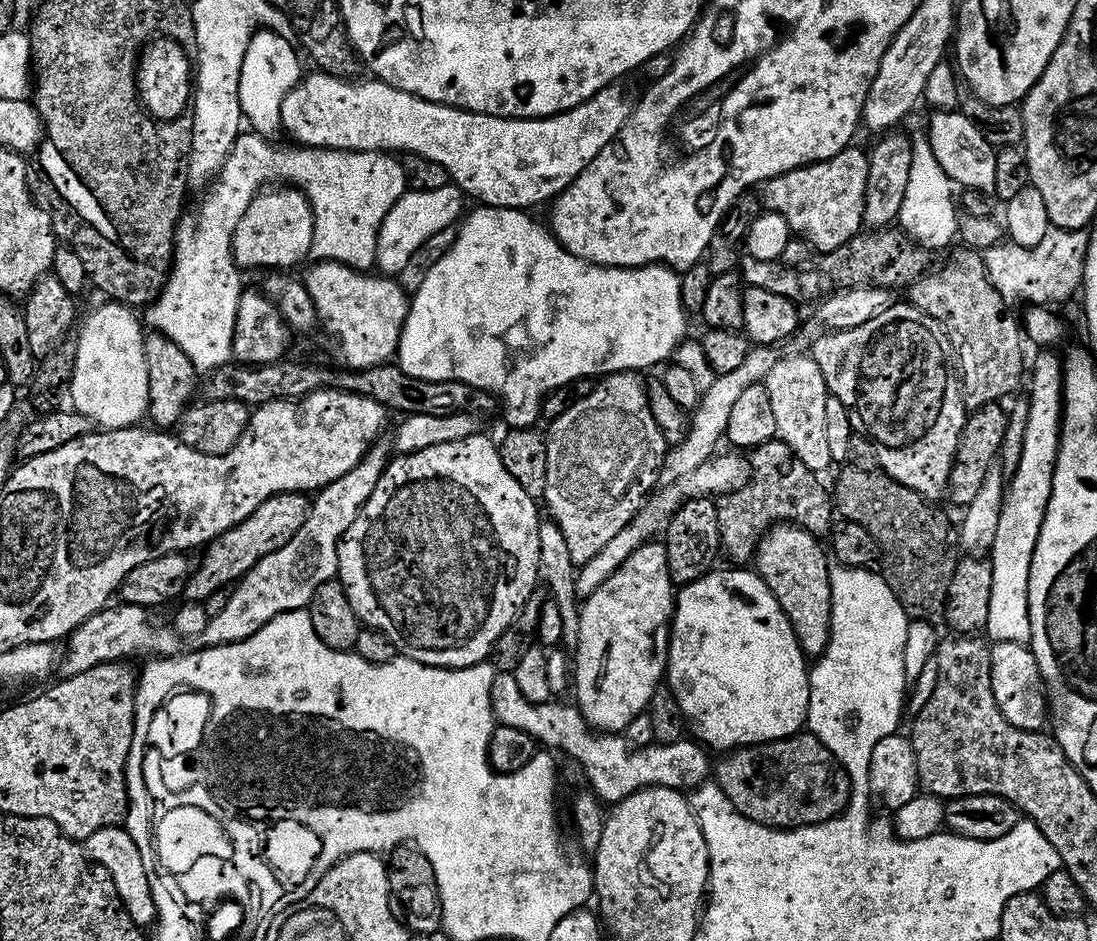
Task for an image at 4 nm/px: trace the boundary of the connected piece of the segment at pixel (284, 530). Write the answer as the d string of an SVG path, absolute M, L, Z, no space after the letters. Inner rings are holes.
M284 492L281 496L270 498L250 514L236 527L226 534L217 536L211 544L207 545L204 561L200 569L193 571L188 577L188 585L184 588L184 596L192 602L206 602L212 596L223 593L232 583L243 581L247 572L262 558L282 550L306 526L306 518L310 511L310 500L303 492Z

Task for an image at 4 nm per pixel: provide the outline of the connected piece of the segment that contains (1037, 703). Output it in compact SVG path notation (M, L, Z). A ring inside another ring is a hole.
M1018 642L993 643L991 650L992 681L998 710L1002 710L1006 722L1010 722L1010 726L1018 730L1044 732L1050 720L1050 697L1044 683L1044 675L1038 666L1036 653L1028 644Z

